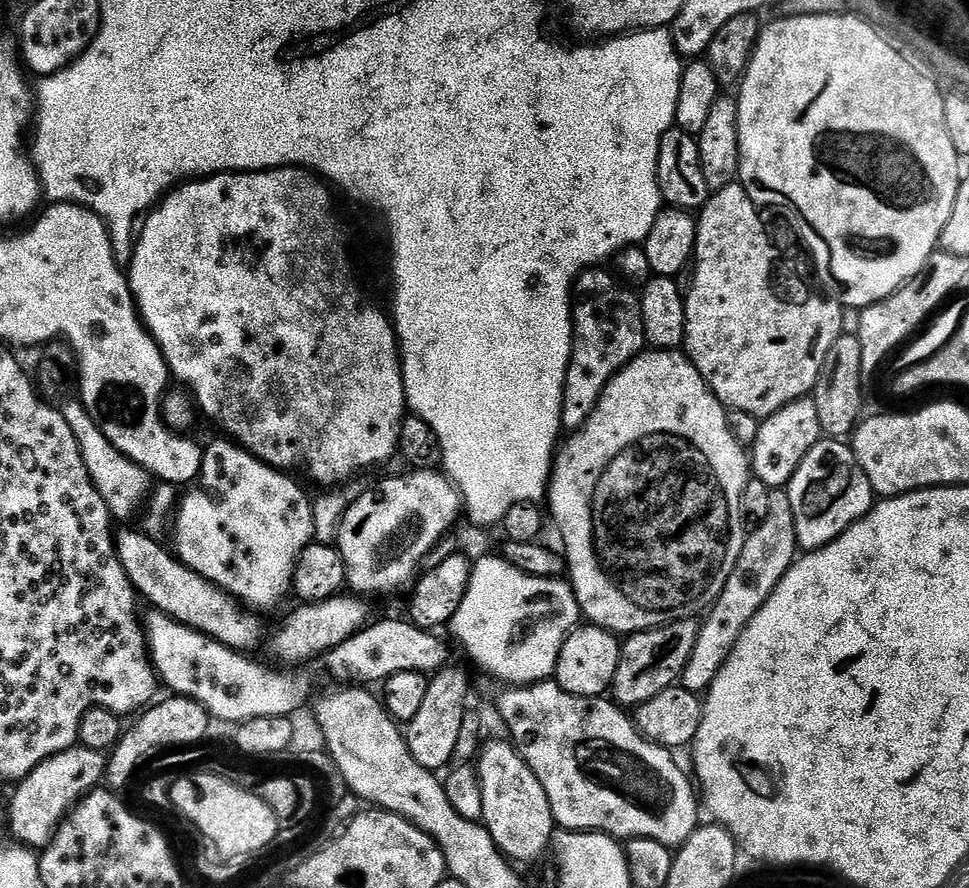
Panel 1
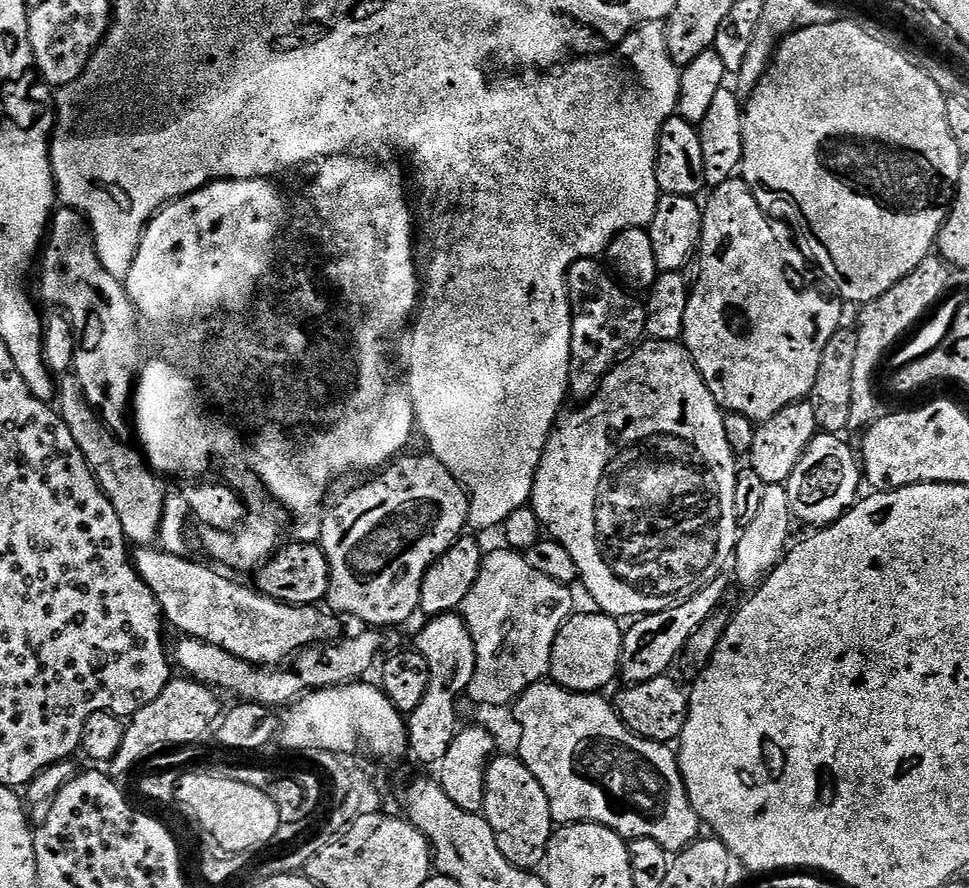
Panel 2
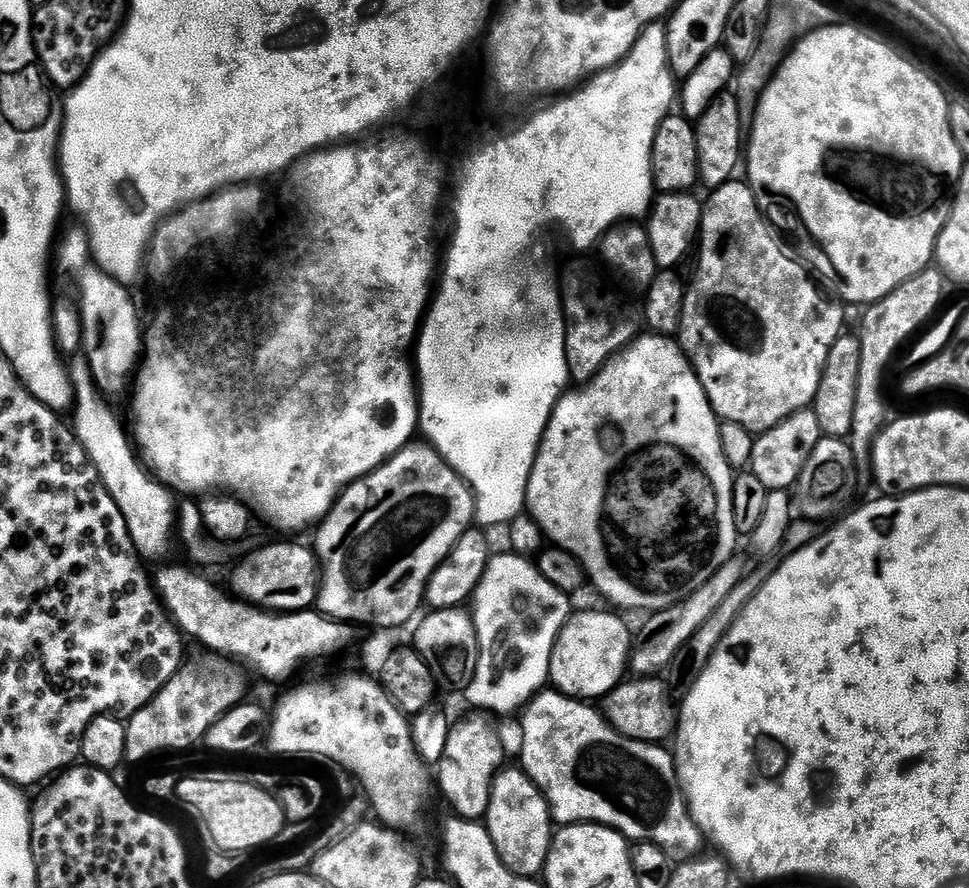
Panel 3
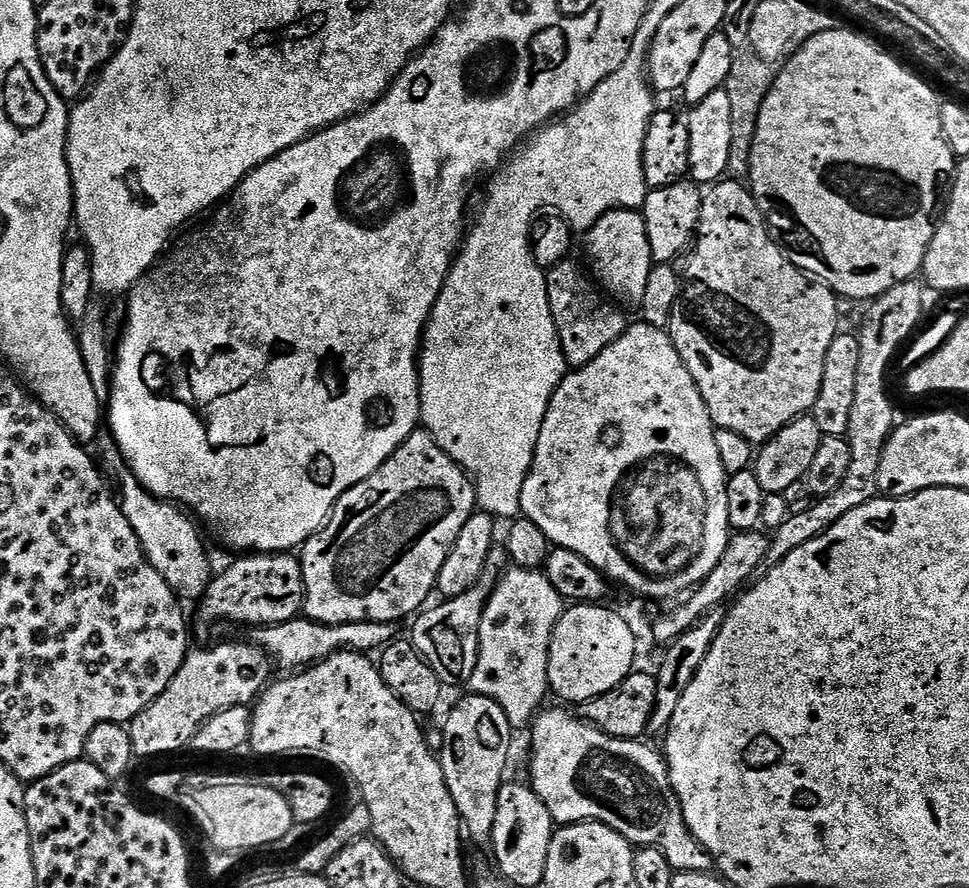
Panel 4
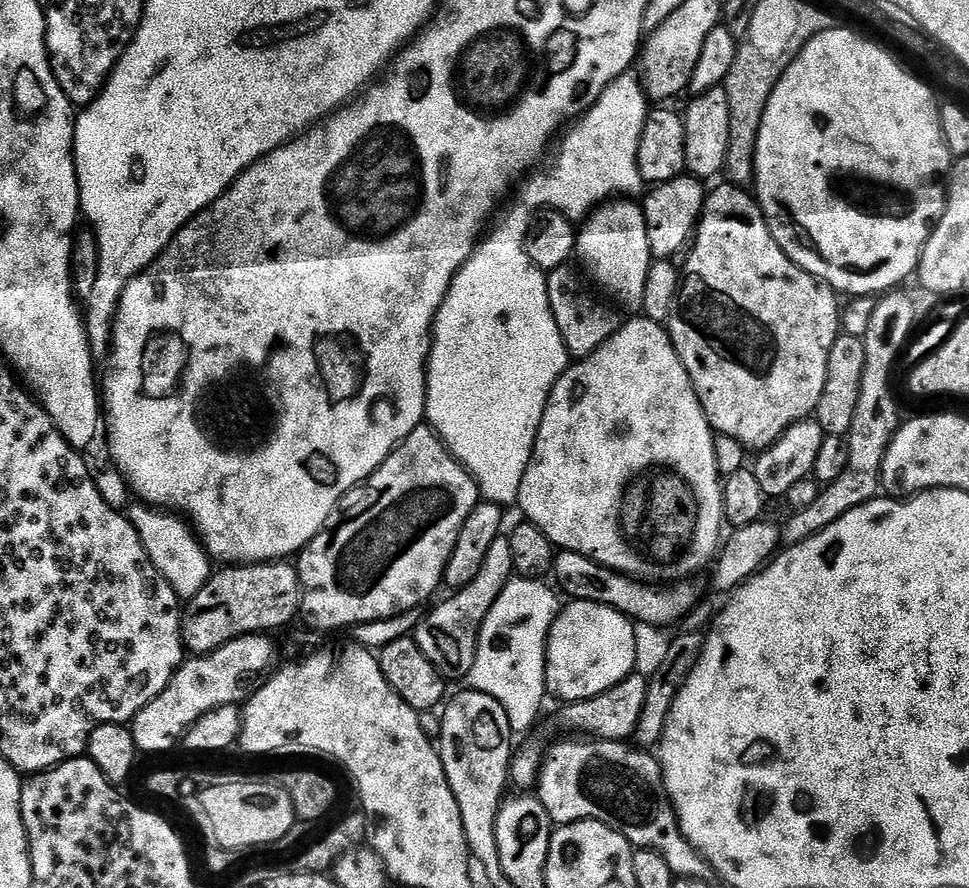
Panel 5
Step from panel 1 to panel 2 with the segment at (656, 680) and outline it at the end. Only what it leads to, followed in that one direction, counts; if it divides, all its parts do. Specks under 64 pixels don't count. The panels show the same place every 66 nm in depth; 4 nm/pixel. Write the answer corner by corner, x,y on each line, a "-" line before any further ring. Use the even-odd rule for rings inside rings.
727,575
720,576
710,586
706,586
698,594
694,594
677,608
655,612
649,616
639,617
632,629
624,632
624,652
620,655
619,675
624,676
624,684
633,686
650,682
654,678
665,675
675,665
680,652
690,642
690,638
710,617
717,615
720,603
728,592

